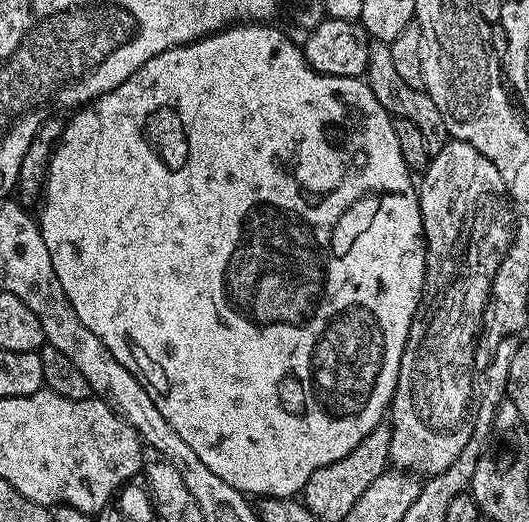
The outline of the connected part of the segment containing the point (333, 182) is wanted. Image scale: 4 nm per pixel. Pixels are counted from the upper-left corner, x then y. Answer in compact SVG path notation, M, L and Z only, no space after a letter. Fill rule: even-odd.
M242 21L225 28L224 31L214 31L203 39L196 39L193 43L167 49L151 57L147 65L139 65L139 69L131 73L131 77L127 77L123 85L74 110L73 120L70 118L66 122L61 142L54 146L53 155L49 159L49 174L45 177L43 188L45 208L39 214L39 222L43 241L47 241L47 253L51 253L51 265L55 265L55 277L59 277L63 293L67 293L67 301L71 301L75 313L79 313L79 321L83 321L83 325L87 325L87 329L91 329L91 333L95 333L95 337L99 337L99 341L103 341L103 345L107 345L107 349L115 353L115 361L119 361L119 365L123 365L123 369L130 371L139 381L139 385L147 389L151 401L155 401L155 409L159 409L159 413L167 417L171 429L175 429L175 433L179 433L179 437L183 437L183 441L187 441L187 445L195 449L199 461L203 461L203 465L207 465L207 469L211 469L215 477L227 481L227 485L250 497L288 499L304 492L315 469L323 469L323 465L331 465L347 457L347 453L351 453L351 449L355 449L355 445L359 445L359 441L363 441L363 437L367 437L367 433L375 430L386 418L393 401L411 321L417 312L425 284L425 237L421 234L421 206L417 200L419 191L415 186L414 176L403 161L403 153L399 153L399 140L395 138L393 119L383 109L383 105L375 101L375 93L371 93L368 82L361 77L352 79L320 75L306 61L305 52L298 44L296 47L279 28L269 26L273 25L268 22Z

